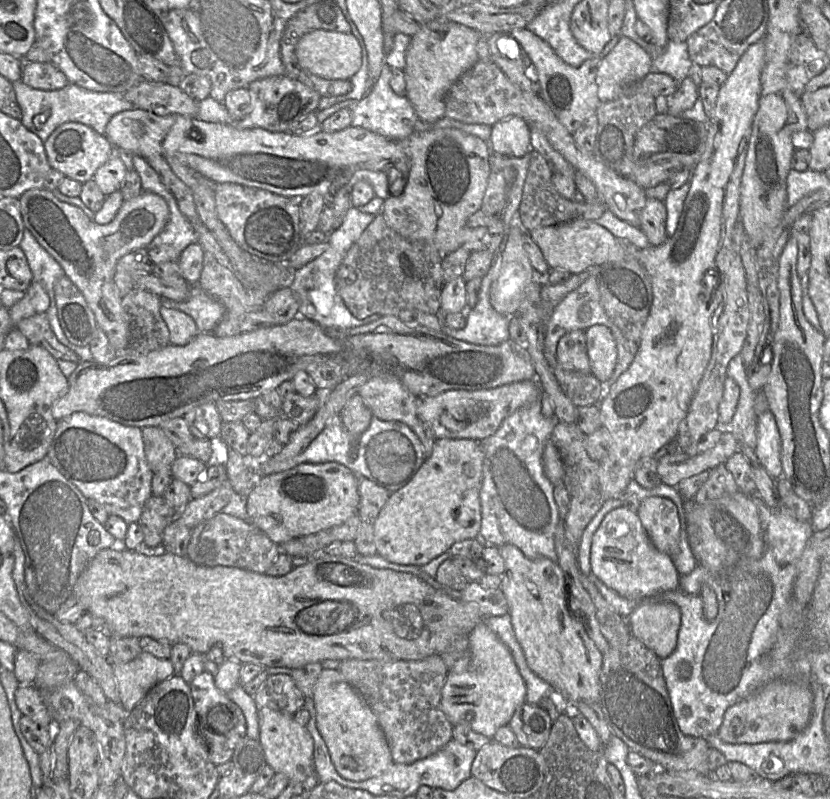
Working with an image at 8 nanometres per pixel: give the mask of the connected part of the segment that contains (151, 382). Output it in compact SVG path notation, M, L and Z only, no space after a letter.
M298 316L291 320L290 322L283 325L276 325L274 327L259 329L255 331L250 331L246 333L240 333L234 336L228 337L217 337L212 333L199 333L195 338L193 338L189 343L183 346L178 345L168 345L164 348L151 351L147 354L117 354L116 358L106 364L100 364L95 361L79 362L76 369L68 377L69 390L68 392L59 398L53 404L53 417L56 421L59 421L74 412L86 412L92 416L99 416L111 421L117 422L124 426L129 427L139 427L141 429L145 427L159 427L161 424L168 420L177 417L183 417L186 413L192 409L206 404L206 403L217 403L218 401L240 401L240 400L255 400L261 398L264 394L271 390L278 389L278 387L285 381L292 381L297 372L301 370L306 370L308 366L312 364L325 364L329 366L335 376L337 377L337 384L346 378L349 378L357 374L365 374L368 377L373 376L392 376L401 381L401 383L407 388L407 390L413 395L421 397L434 397L443 392L449 390L482 390L491 389L498 386L510 384L513 382L524 381L524 380L535 380L536 372L535 366L532 362L531 356L526 348L526 345L521 345L512 340L511 338L505 342L496 346L484 346L468 343L466 341L461 341L454 339L442 332L437 332L423 327L410 327L403 323L398 316L384 316L380 319L371 322L366 325L362 325L355 328L349 329L339 329L323 327L318 323Z

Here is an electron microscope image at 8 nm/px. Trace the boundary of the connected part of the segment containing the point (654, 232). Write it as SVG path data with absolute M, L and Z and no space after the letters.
M647 198L640 214L640 228L650 246L664 244L669 238L666 233L667 210L665 204L654 198Z

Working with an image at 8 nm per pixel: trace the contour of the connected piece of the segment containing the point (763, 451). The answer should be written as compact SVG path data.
M767 410L757 417L757 443L754 449L761 466L773 479L783 477L781 440L775 417Z

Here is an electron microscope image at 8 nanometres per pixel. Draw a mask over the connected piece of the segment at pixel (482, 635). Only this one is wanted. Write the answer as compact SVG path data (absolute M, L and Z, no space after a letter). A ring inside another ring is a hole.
M485 620L479 622L469 635L470 665L462 672L450 672L442 689L441 707L450 723L468 725L471 730L492 739L496 731L508 725L517 708L526 698L526 684L513 659L509 648L487 626Z

